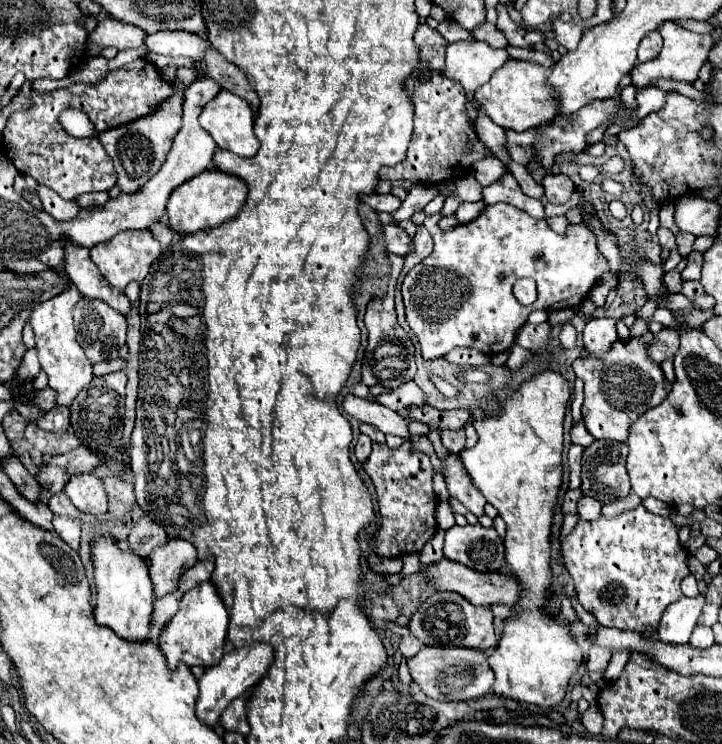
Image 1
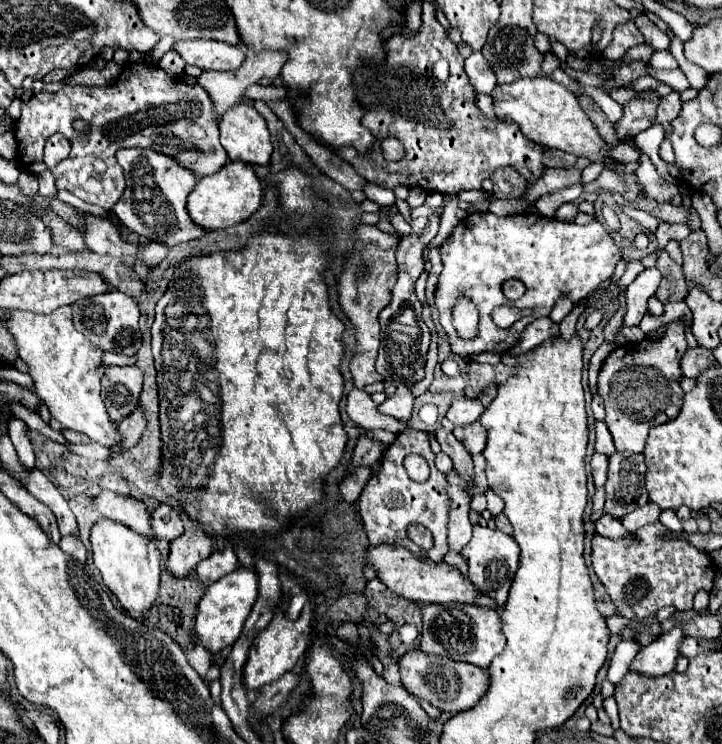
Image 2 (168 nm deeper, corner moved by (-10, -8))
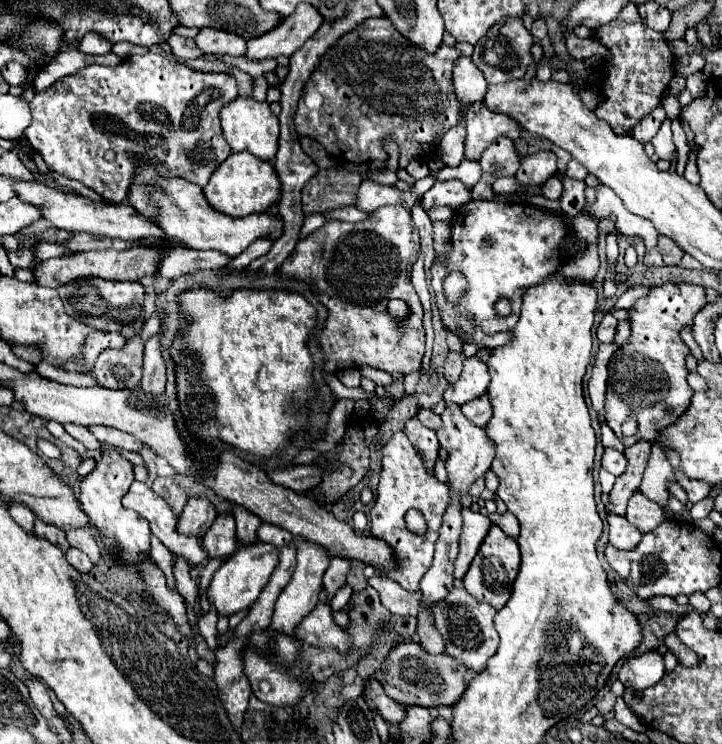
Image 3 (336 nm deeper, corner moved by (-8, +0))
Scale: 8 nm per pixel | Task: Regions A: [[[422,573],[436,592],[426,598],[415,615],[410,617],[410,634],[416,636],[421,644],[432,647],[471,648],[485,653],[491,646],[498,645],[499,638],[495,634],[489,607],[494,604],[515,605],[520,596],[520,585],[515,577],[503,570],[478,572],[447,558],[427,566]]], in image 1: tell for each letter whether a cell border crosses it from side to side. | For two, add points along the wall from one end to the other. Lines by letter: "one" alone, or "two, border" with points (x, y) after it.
A: two, border (436, 591), (454, 591), (475, 605), (486, 605), (488, 607)

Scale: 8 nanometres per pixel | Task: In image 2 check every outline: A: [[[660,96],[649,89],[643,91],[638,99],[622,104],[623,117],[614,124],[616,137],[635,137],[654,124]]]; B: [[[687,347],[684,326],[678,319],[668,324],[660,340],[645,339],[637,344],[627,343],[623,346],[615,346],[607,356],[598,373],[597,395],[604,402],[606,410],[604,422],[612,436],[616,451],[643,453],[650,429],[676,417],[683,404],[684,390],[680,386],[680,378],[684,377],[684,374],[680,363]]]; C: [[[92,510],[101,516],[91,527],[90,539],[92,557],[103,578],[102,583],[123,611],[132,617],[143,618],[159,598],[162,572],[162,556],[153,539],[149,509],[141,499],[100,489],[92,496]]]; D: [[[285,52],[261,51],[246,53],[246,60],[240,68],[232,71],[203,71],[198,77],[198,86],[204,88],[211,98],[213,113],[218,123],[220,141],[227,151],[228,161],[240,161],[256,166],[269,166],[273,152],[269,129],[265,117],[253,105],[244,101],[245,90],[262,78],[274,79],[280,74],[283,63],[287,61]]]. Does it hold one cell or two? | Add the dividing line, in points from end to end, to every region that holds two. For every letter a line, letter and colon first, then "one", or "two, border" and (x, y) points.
A: one
B: one
C: two, border (101, 518), (109, 518), (126, 524), (134, 531), (152, 538)
D: two, border (244, 101), (229, 107), (216, 120)

